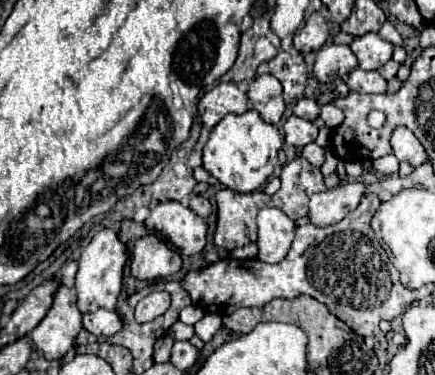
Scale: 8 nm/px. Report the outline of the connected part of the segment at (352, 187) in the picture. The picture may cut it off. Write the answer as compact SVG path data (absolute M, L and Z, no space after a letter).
M361 181L341 183L335 189L315 193L309 201L309 221L317 227L339 223L349 211L353 211L359 205L363 195L365 185Z

